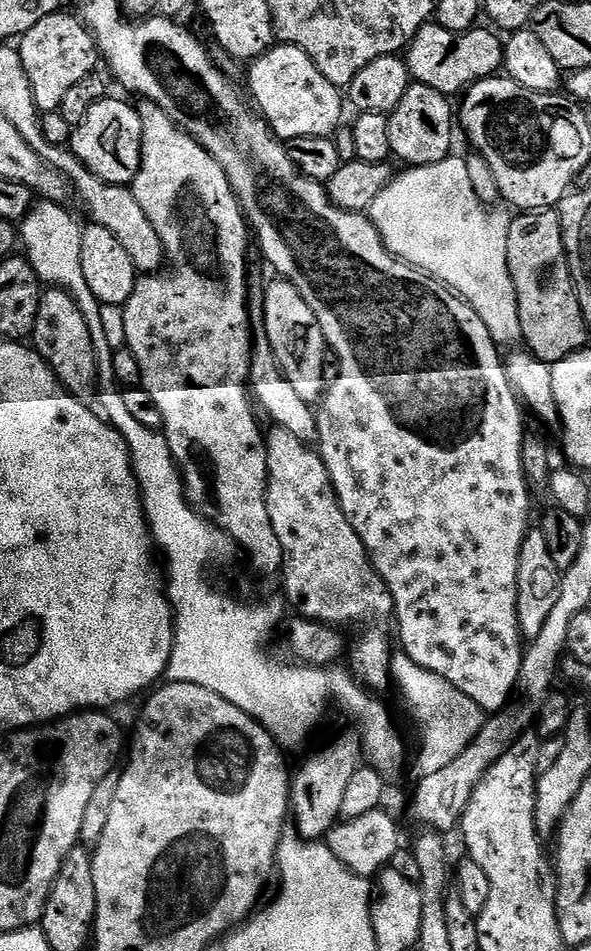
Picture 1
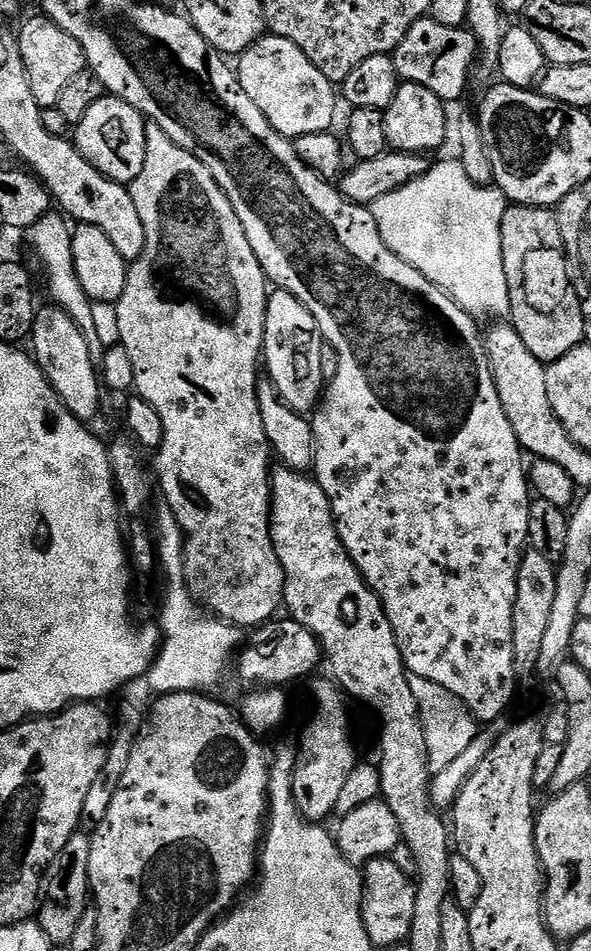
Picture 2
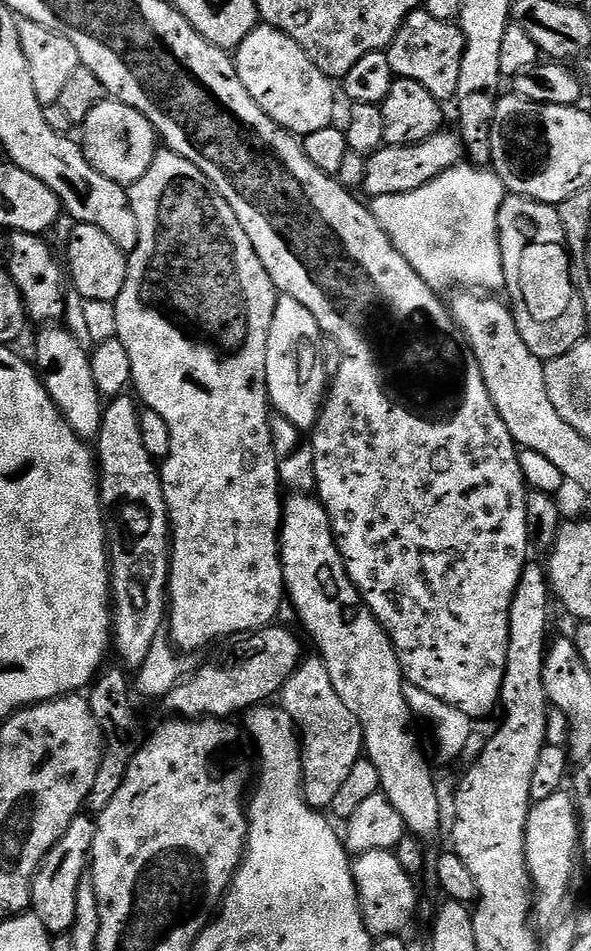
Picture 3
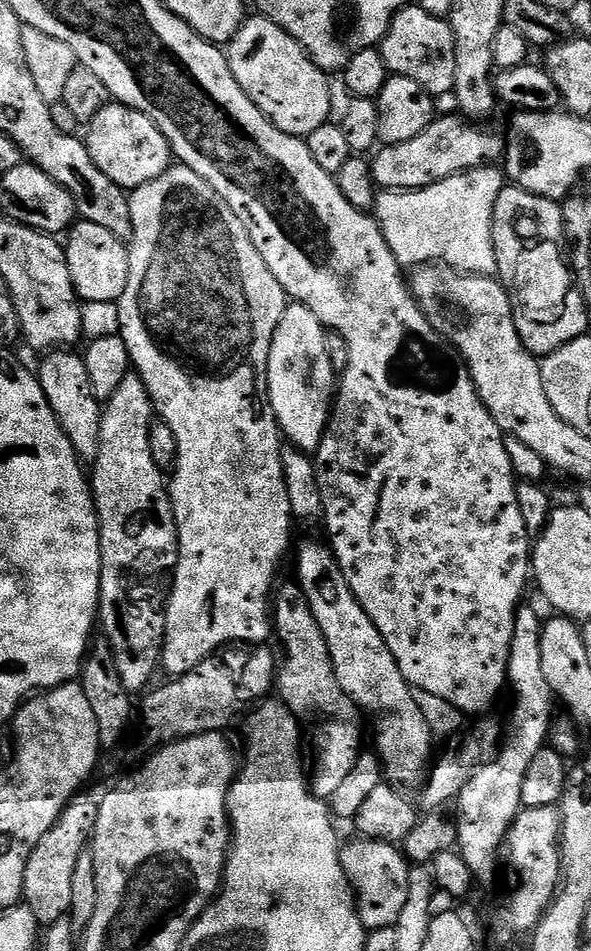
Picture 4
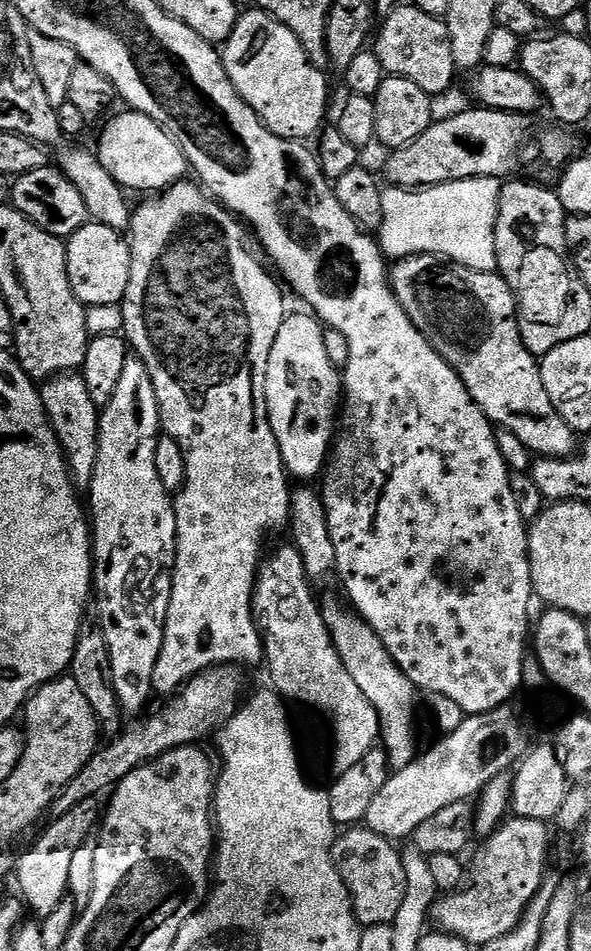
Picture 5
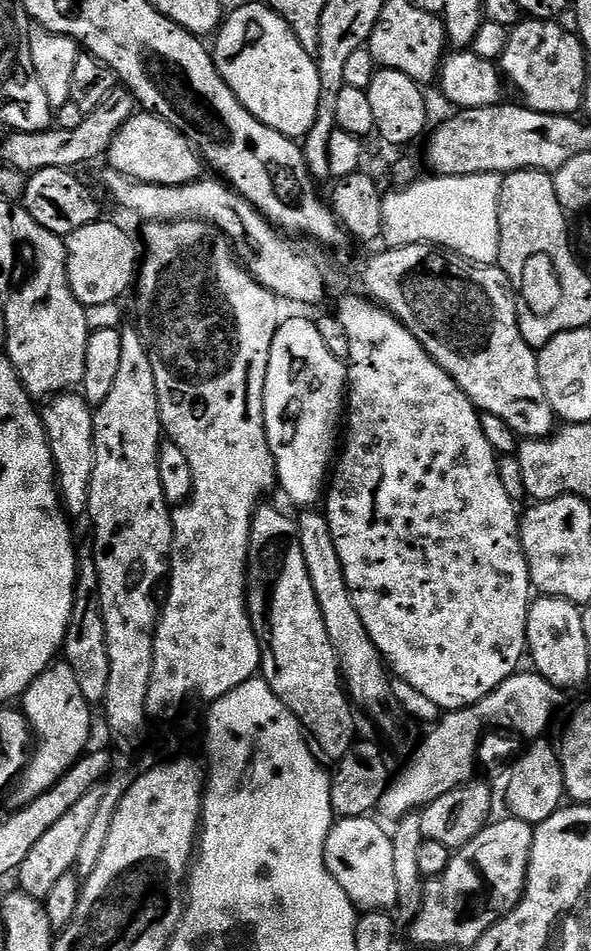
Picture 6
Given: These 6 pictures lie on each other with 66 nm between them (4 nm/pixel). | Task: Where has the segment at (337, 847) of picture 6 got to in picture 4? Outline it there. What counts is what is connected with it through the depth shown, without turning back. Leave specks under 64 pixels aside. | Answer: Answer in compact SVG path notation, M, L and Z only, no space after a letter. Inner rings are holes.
M355 839L341 847L340 861L356 897L360 921L364 923L368 932L395 928L399 914L406 906L410 861L397 845L387 844L381 840Z

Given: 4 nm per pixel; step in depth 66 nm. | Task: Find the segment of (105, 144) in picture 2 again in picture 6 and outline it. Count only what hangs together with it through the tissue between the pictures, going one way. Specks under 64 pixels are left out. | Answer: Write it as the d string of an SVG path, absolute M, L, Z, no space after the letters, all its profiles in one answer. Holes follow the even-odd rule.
M143 110L131 116L113 138L106 160L114 170L147 184L191 184L202 176L202 161L191 142L174 126Z

